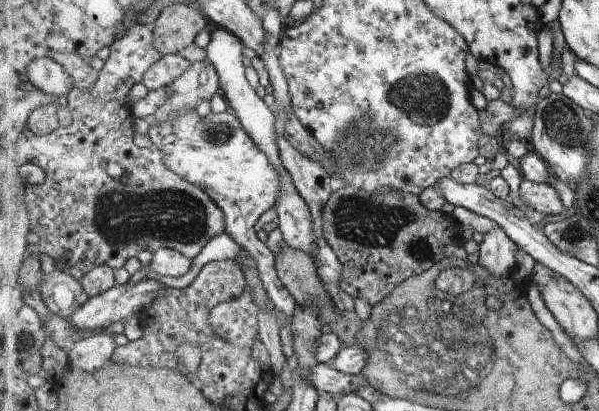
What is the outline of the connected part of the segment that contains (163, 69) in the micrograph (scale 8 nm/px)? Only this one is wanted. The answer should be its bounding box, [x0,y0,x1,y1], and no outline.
[142,54,190,90]

